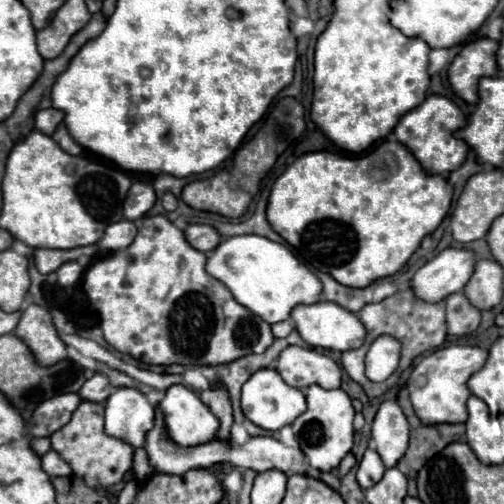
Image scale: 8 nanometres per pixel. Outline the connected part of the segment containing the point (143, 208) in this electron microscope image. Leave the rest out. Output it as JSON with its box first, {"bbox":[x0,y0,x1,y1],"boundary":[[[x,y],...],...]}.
{"bbox":[123,182,155,220],"boundary":[[[133,182],[129,188],[129,194],[125,198],[125,206],[123,206],[125,218],[127,220],[139,220],[149,212],[149,208],[153,204],[155,204],[153,186],[145,184],[145,182]]]}

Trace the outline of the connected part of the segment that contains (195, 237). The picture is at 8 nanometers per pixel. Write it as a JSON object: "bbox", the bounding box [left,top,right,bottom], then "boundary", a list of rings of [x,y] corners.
{"bbox":[183,224,221,252],"boundary":[[[189,224],[183,234],[187,242],[199,252],[211,252],[221,242],[217,230],[209,224]]]}

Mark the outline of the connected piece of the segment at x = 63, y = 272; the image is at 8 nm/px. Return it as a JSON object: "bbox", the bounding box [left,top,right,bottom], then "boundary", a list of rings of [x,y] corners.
{"bbox":[57,262,83,288],"boundary":[[[65,262],[59,270],[57,270],[57,284],[67,288],[73,286],[81,280],[83,276],[83,266],[79,262]]]}

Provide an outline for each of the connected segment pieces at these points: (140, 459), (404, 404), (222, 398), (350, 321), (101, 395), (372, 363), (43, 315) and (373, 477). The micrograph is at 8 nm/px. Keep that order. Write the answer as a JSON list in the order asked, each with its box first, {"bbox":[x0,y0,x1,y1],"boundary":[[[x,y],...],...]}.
[{"bbox":[133,448,153,482],"boundary":[[[143,448],[135,450],[135,458],[133,458],[133,472],[135,472],[135,478],[139,482],[145,482],[151,474],[153,474],[153,468],[149,466],[149,460],[147,460],[147,454]]]},{"bbox":[397,388,465,452],"boundary":[[[403,388],[397,396],[399,406],[405,410],[405,416],[411,424],[411,440],[407,452],[441,452],[447,444],[457,442],[465,434],[463,424],[435,424],[435,426],[421,426],[419,418],[415,416],[407,390]]]},{"bbox":[199,388,233,440],"boundary":[[[211,388],[199,394],[201,400],[205,402],[205,406],[219,418],[219,430],[217,430],[217,440],[227,440],[229,438],[229,430],[233,424],[233,414],[231,414],[231,402],[229,402],[229,394],[223,388]]]},{"bbox":[291,302,365,350],"boundary":[[[315,302],[315,304],[301,304],[293,308],[291,314],[297,332],[301,334],[301,338],[313,346],[313,348],[327,348],[327,350],[353,350],[359,348],[365,340],[365,328],[361,326],[359,318],[355,314],[349,314],[349,310],[341,310],[341,306],[337,306],[335,302]]]},{"bbox":[77,374,111,402],"boundary":[[[93,374],[93,378],[85,380],[85,384],[81,386],[81,390],[77,394],[81,396],[81,400],[87,400],[87,402],[105,402],[107,396],[111,394],[107,376]]]},{"bbox":[365,334,401,382],"boundary":[[[387,334],[379,336],[365,356],[367,378],[373,382],[387,380],[397,370],[399,358],[401,358],[401,342],[397,342],[397,338]]]},{"bbox":[15,304,67,366],"boundary":[[[29,304],[23,310],[15,336],[29,346],[39,366],[53,366],[67,358],[67,346],[57,336],[51,314],[37,304]]]},{"bbox":[357,448,385,490],"boundary":[[[367,448],[365,454],[363,454],[363,460],[357,466],[357,482],[359,482],[359,486],[363,490],[367,490],[369,486],[373,486],[373,484],[377,484],[381,480],[383,472],[385,472],[385,466],[383,466],[379,454],[375,450]]]}]

